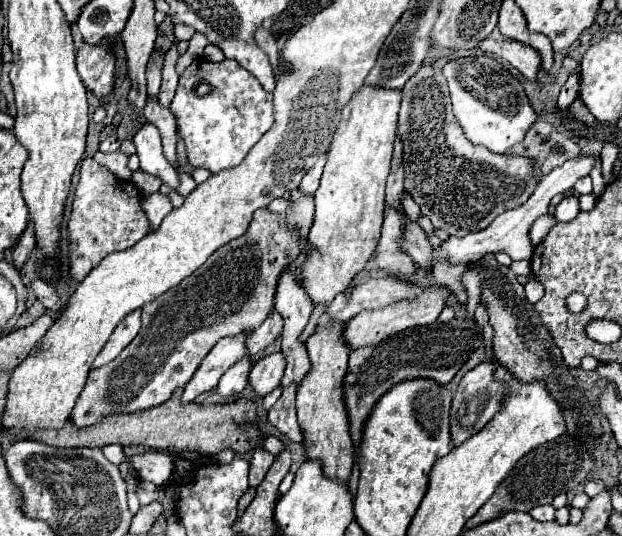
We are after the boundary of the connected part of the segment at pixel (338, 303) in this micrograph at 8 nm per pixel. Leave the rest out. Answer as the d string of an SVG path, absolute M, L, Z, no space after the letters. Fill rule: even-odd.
M388 277L388 279L368 279L368 281L362 283L362 285L354 285L354 289L352 289L350 293L346 293L346 291L344 291L344 293L338 293L338 295L334 297L334 301L330 301L330 303L314 305L314 311L312 311L312 315L310 315L310 321L308 321L306 329L302 331L300 339L306 341L306 339L316 331L318 319L320 319L324 313L328 313L334 323L342 323L342 321L348 321L350 317L358 315L358 313L364 311L364 309L380 309L380 307L388 307L388 305L398 303L398 301L414 301L414 299L418 299L418 295L420 295L422 291L424 291L424 287L422 287L420 283L416 283L416 281L394 281L394 279L390 279L390 277Z

